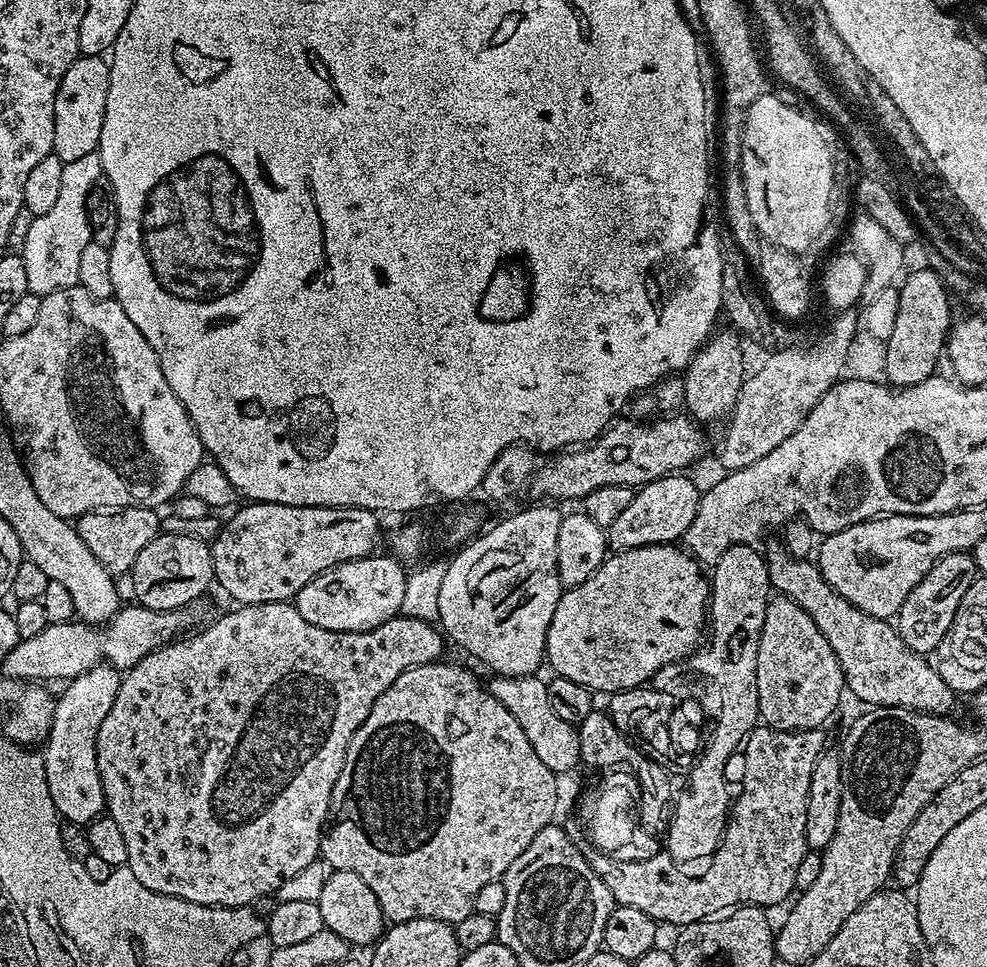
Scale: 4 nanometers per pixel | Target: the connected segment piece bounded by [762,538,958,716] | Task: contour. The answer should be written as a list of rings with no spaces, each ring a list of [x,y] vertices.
[[[776,538],[776,540],[770,541],[768,545],[763,545],[762,551],[764,560],[768,564],[768,579],[771,587],[779,595],[790,598],[798,606],[802,606],[802,610],[806,610],[806,614],[810,614],[810,618],[814,618],[814,626],[818,626],[818,630],[822,630],[822,638],[826,638],[826,642],[830,642],[830,650],[834,650],[834,654],[842,666],[847,691],[853,692],[864,703],[864,706],[905,708],[915,712],[929,712],[931,716],[946,716],[953,711],[951,708],[958,700],[957,693],[953,692],[950,686],[946,686],[946,682],[942,682],[935,663],[927,655],[910,650],[910,646],[906,646],[906,642],[902,642],[900,633],[888,620],[879,620],[877,616],[866,614],[862,610],[858,610],[858,606],[854,606],[846,598],[838,595],[821,574],[819,563],[813,562],[811,559],[794,558],[786,550],[783,539]]]

